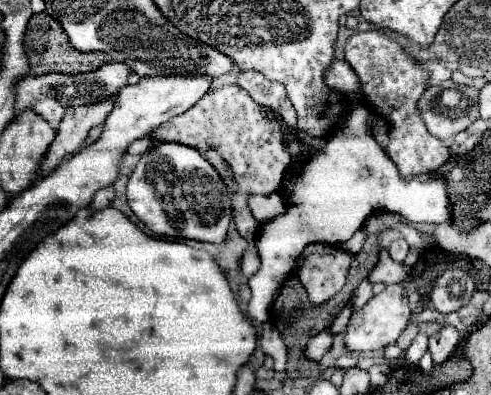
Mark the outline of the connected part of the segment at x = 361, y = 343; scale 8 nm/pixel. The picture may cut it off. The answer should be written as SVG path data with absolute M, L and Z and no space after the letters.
M391 284L385 286L385 290L377 296L373 296L361 310L361 316L351 316L349 326L345 330L345 346L353 352L373 352L381 350L389 344L395 344L399 334L405 330L411 310L409 310L409 300L405 294L405 288L401 284Z

